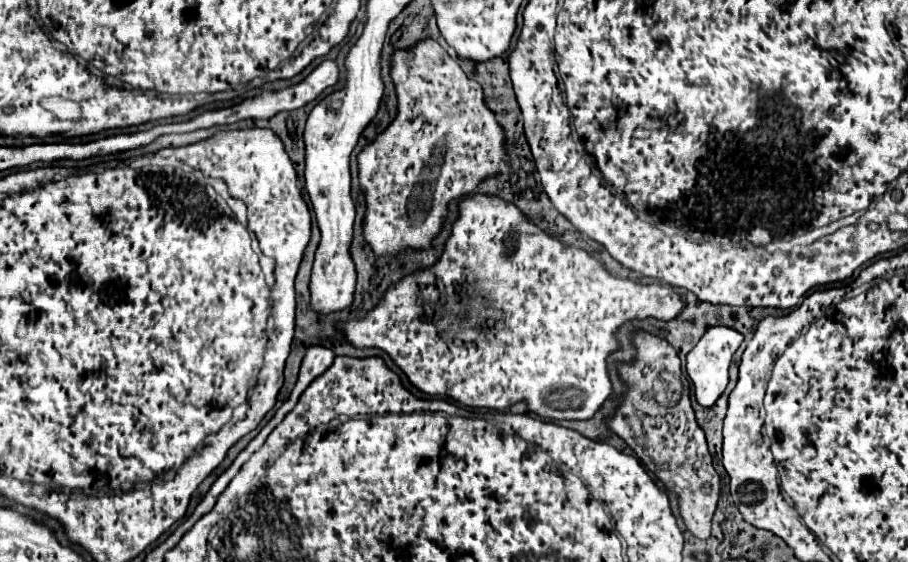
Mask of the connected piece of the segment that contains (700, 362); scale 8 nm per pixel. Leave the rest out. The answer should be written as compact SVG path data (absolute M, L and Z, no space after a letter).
M711 326L703 338L699 340L699 344L687 354L687 374L693 380L695 386L695 396L697 402L701 406L713 406L717 402L717 398L723 394L727 382L729 382L729 366L731 366L731 358L737 352L737 348L743 342L743 334L737 332L735 328L729 326Z

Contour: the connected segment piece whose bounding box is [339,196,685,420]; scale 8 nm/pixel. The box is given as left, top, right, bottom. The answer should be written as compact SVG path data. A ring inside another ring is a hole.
M475 196L463 200L459 208L461 218L453 224L439 262L391 286L375 310L371 310L365 318L349 318L347 322L339 324L339 328L357 348L373 346L385 350L405 372L409 382L429 396L449 396L465 406L501 412L517 402L525 402L527 408L537 416L553 420L591 418L611 396L605 358L619 346L615 340L615 330L629 318L675 318L685 306L681 296L663 284L643 286L611 276L601 262L591 258L585 250L563 246L541 228L531 224L513 204L505 204L499 198ZM459 298L461 312L455 316L457 322L469 316L467 304L473 298L479 302L479 306L485 302L485 308L495 308L503 320L493 320L489 314L485 314L483 328L475 326L475 332L479 332L475 342L457 344L455 340L447 340L439 332L439 322L445 314L441 310L447 300Z

